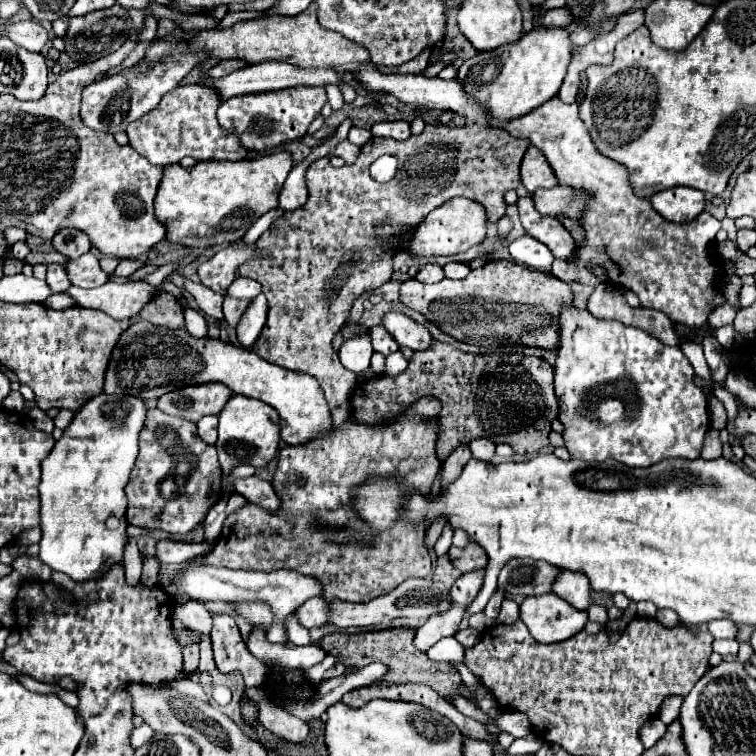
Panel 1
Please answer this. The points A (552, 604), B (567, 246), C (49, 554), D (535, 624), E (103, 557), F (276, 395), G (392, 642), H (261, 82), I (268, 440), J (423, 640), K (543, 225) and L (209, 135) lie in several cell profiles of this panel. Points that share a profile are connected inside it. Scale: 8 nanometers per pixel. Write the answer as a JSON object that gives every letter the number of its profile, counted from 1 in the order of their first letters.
{"A":1,"B":2,"C":3,"D":1,"E":3,"F":4,"G":5,"H":6,"I":7,"J":8,"K":2,"L":9}

